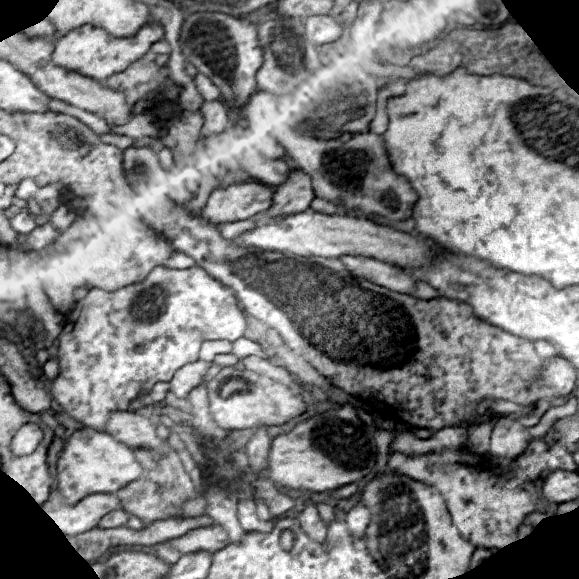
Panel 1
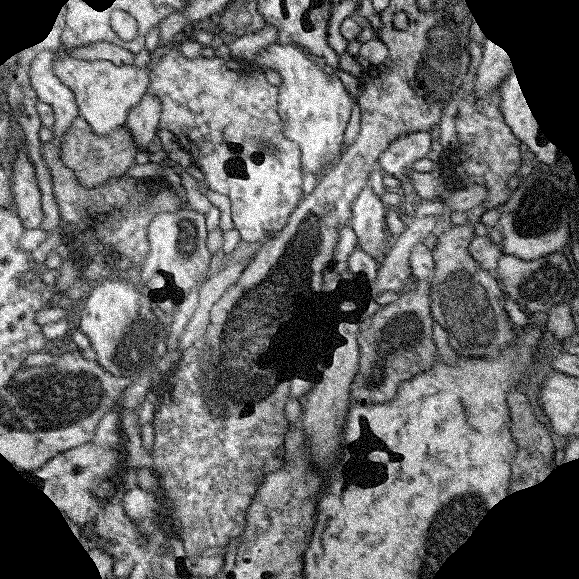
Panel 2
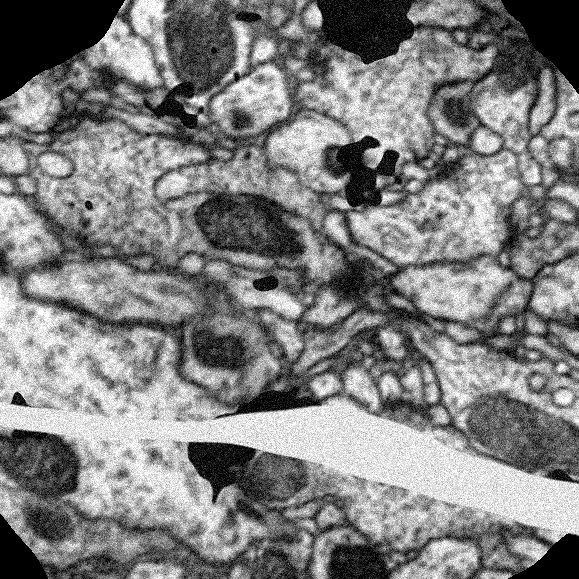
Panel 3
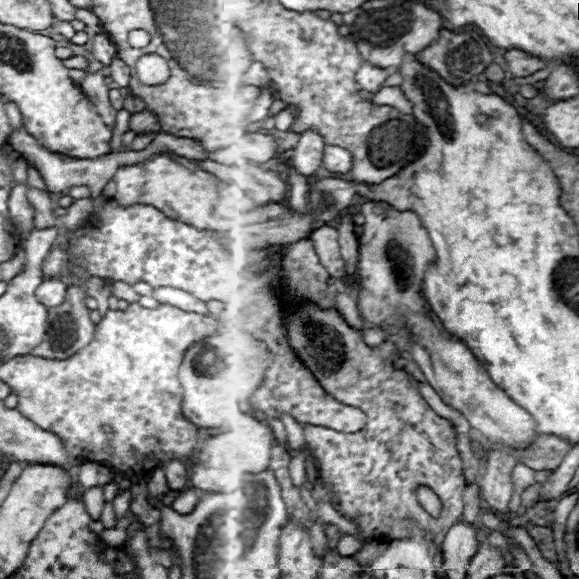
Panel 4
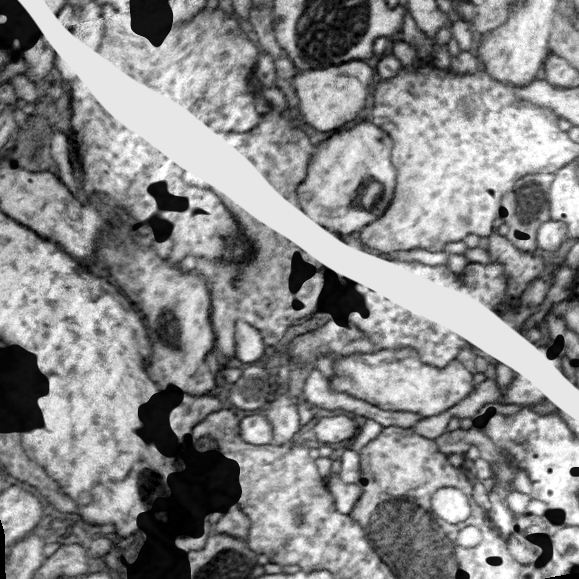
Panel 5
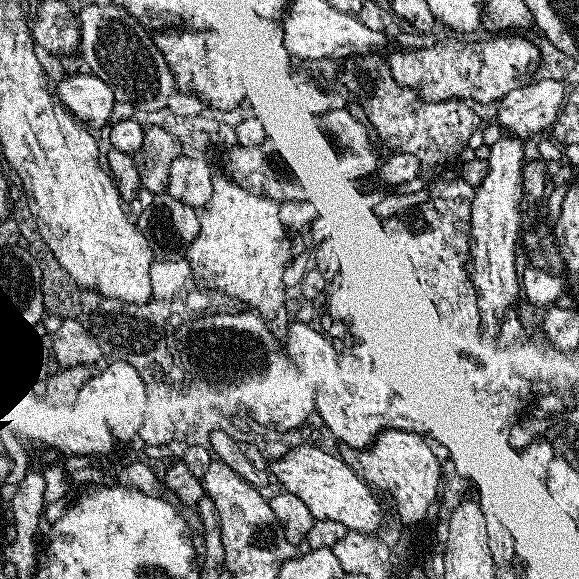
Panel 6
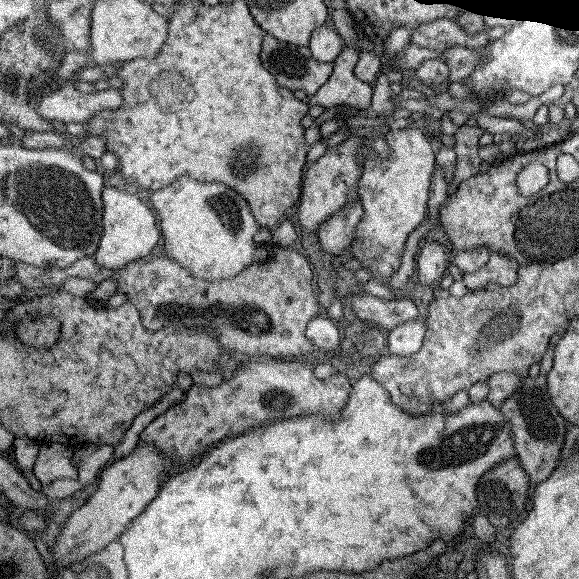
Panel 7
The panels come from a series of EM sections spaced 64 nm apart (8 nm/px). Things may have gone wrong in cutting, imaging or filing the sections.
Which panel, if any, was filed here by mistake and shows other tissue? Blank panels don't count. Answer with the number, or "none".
6

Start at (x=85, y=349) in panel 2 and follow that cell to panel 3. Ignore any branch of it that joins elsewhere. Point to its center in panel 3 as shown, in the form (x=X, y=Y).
(x=263, y=49)

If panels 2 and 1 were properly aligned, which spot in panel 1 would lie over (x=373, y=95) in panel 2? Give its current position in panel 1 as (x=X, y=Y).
(x=92, y=204)

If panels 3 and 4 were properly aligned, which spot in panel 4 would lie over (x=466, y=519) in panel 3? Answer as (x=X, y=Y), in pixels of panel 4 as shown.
(x=258, y=9)

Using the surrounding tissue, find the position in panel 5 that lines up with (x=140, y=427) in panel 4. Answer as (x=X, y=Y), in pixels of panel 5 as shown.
(x=433, y=120)

